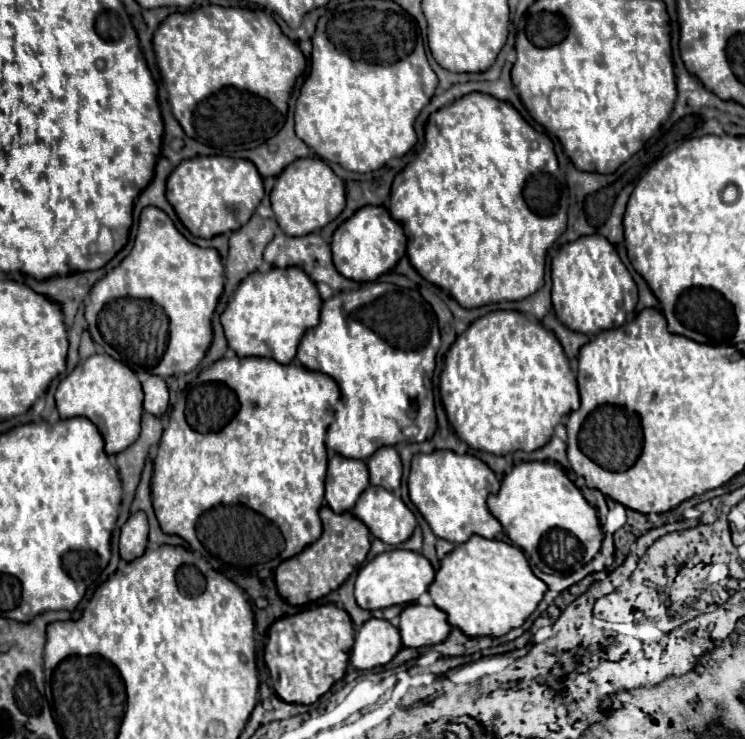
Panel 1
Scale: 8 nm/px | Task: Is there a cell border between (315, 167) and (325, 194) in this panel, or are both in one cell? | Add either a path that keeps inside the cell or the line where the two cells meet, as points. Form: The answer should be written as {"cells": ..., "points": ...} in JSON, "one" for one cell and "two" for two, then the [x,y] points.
{"cells":"one","points":[[319,183]]}

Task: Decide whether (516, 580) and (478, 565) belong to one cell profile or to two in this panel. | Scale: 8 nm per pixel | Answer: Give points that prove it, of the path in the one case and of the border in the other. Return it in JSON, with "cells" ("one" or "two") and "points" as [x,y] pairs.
{"cells":"one","points":[[498,573]]}

